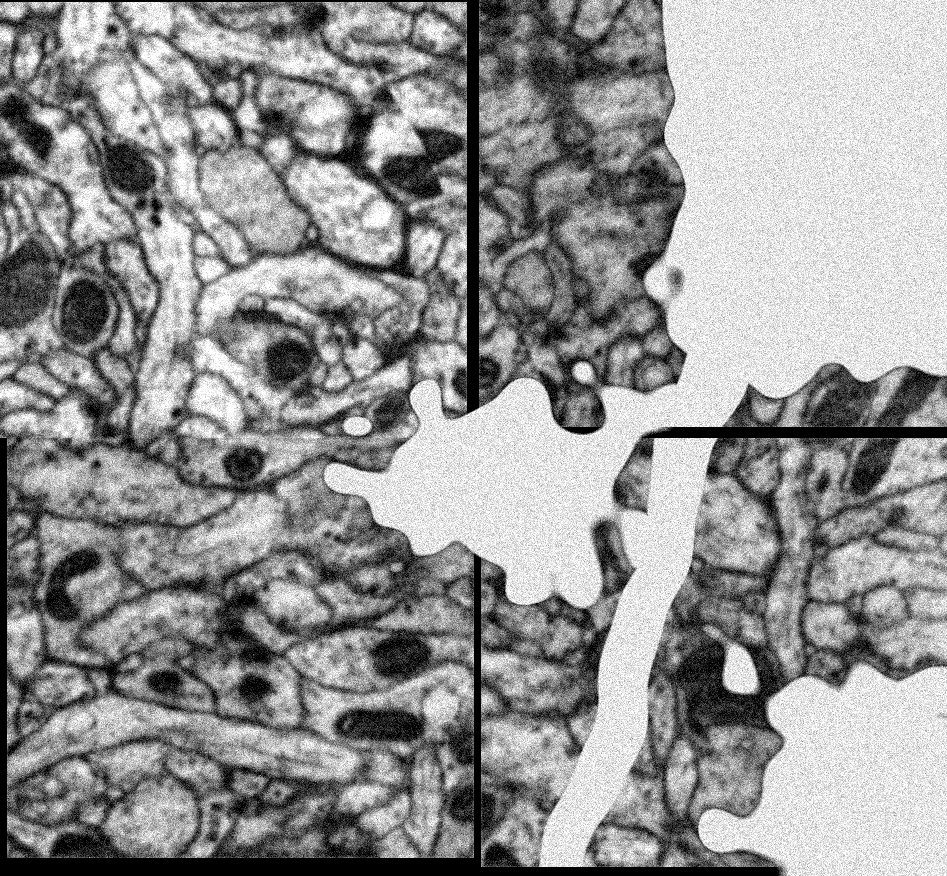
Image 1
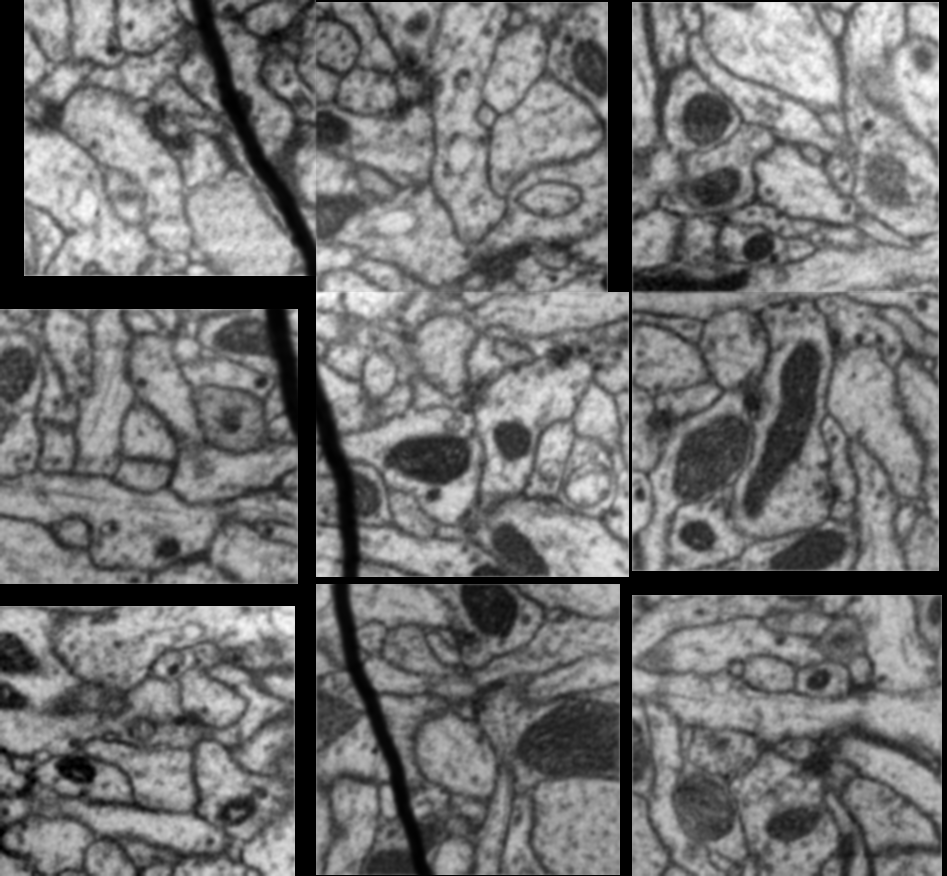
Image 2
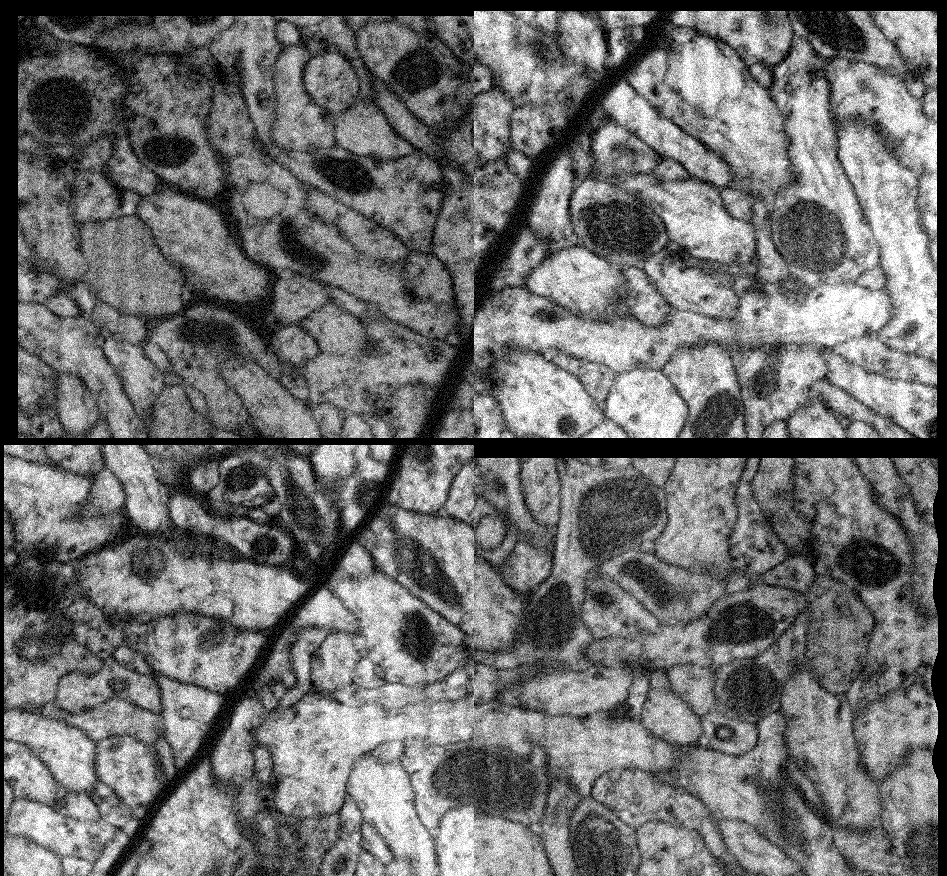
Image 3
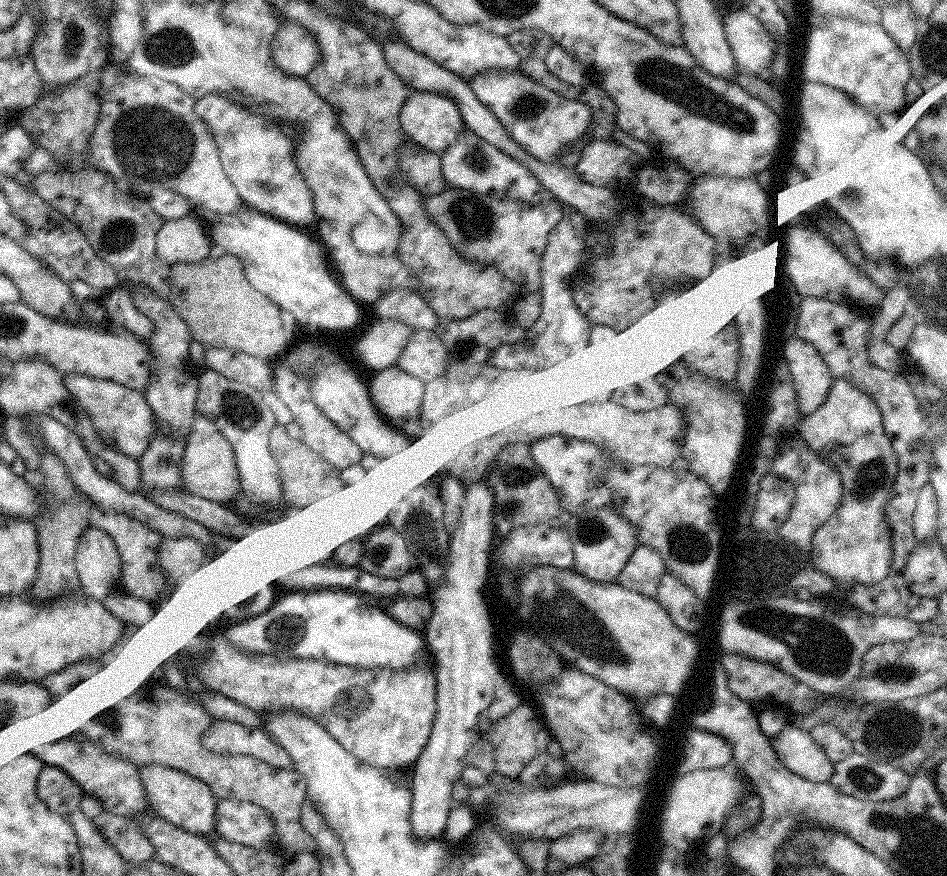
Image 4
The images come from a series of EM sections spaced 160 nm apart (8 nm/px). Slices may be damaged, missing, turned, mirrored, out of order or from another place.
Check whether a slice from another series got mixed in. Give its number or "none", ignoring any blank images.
none

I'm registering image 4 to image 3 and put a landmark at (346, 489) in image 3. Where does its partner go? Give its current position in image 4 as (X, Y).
(486, 550)

